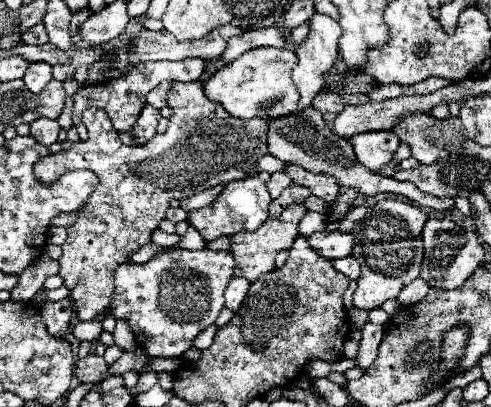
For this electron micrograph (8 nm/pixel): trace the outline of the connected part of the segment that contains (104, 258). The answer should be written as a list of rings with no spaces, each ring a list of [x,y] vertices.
[[[175,82],[169,92],[169,104],[173,114],[169,118],[169,128],[165,134],[153,136],[143,146],[125,146],[121,144],[115,128],[109,124],[107,112],[99,108],[87,108],[83,112],[83,124],[87,126],[89,138],[85,142],[77,142],[71,150],[61,154],[49,154],[35,166],[35,176],[51,184],[59,176],[71,170],[91,170],[97,174],[99,184],[93,196],[85,202],[85,206],[77,212],[77,222],[67,228],[67,242],[61,246],[63,256],[59,258],[59,276],[65,280],[65,288],[71,292],[71,300],[75,304],[75,312],[79,320],[91,320],[97,314],[103,314],[113,298],[113,274],[121,262],[127,262],[139,246],[151,242],[151,234],[157,230],[159,222],[165,218],[169,208],[169,200],[189,198],[207,188],[229,184],[233,180],[249,178],[257,174],[257,162],[267,154],[267,132],[269,122],[263,118],[241,120],[233,118],[221,104],[211,102],[203,94],[203,84],[197,82]]]

